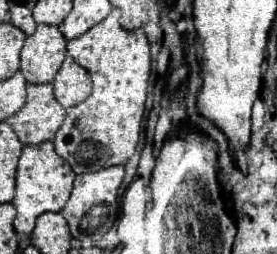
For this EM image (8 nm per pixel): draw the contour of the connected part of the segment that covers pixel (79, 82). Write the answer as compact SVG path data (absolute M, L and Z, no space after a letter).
M70 55L66 57L62 69L52 81L54 95L64 109L82 103L92 93L92 79L86 69L82 69Z

